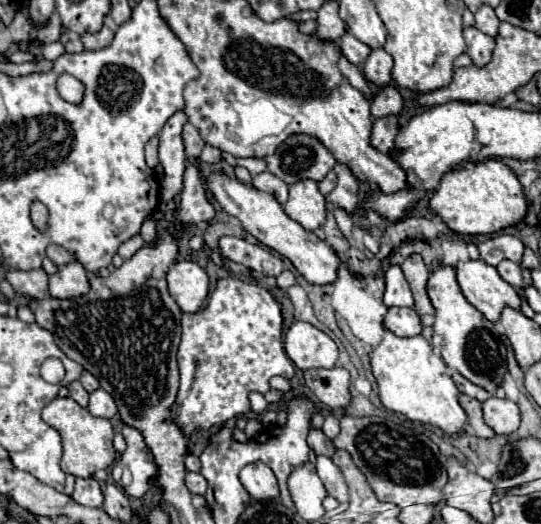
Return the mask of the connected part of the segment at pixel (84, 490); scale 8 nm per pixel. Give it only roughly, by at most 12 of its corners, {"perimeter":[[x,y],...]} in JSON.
{"perimeter":[[76,478],[72,498],[82,506],[104,502],[96,478]]}

